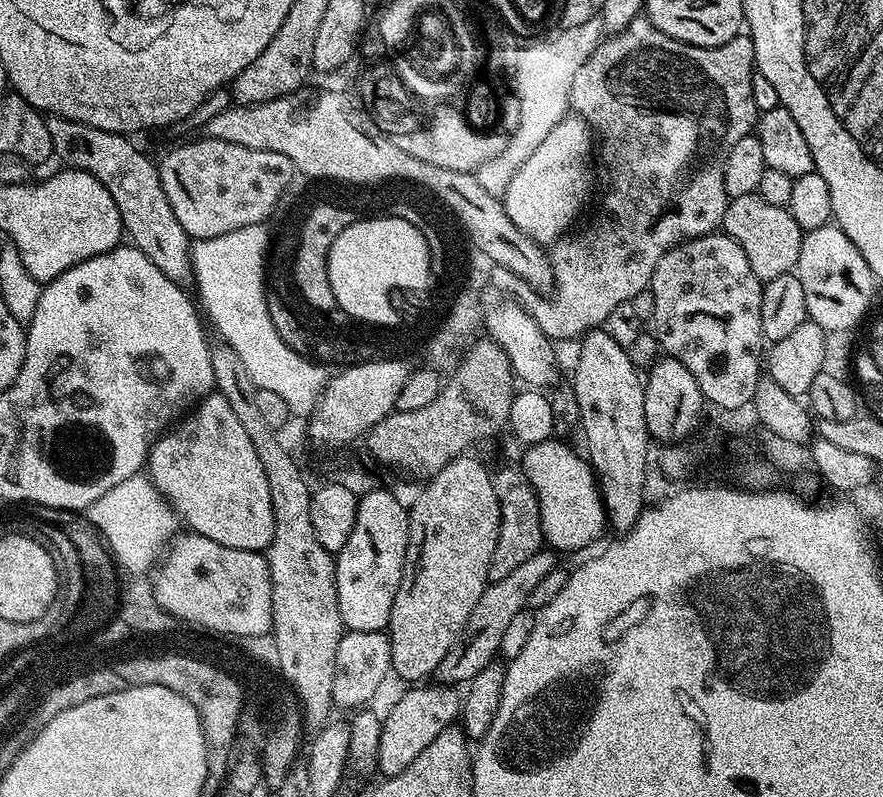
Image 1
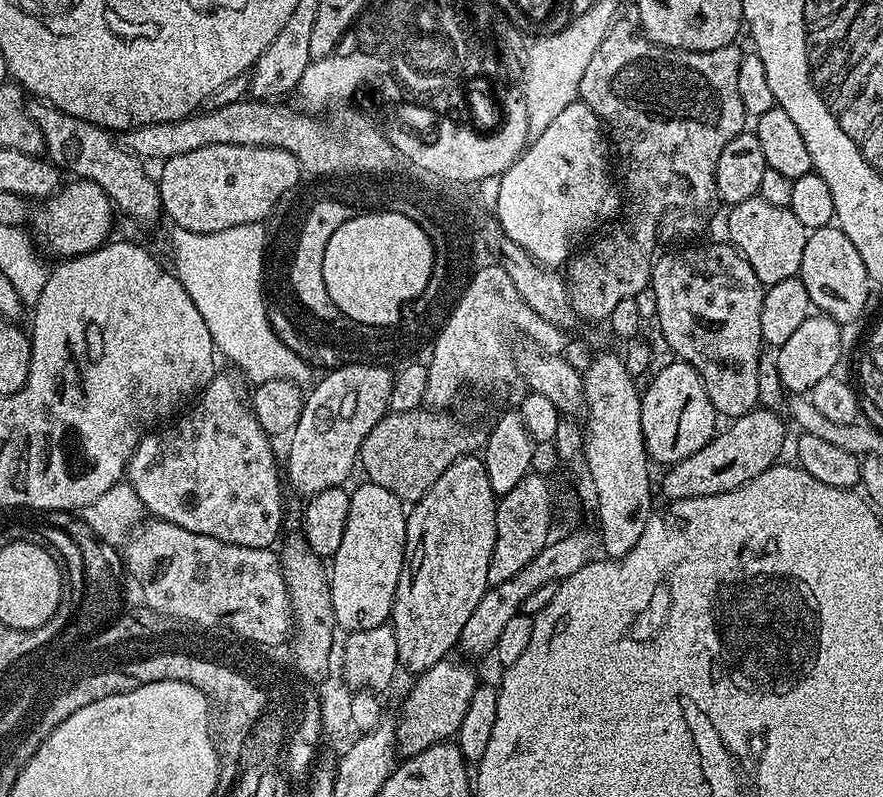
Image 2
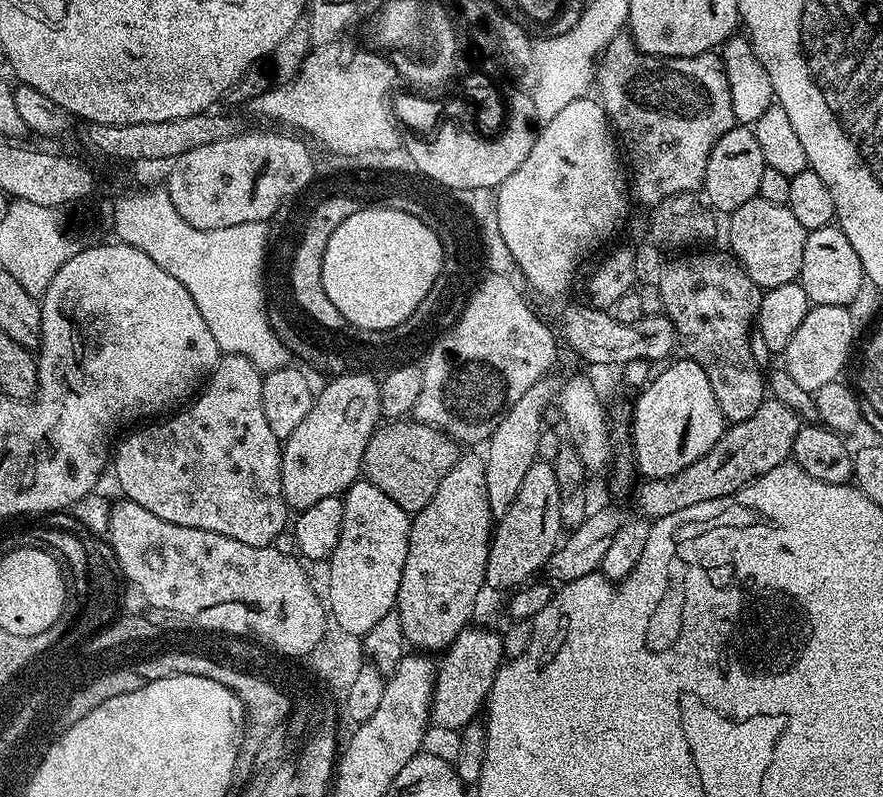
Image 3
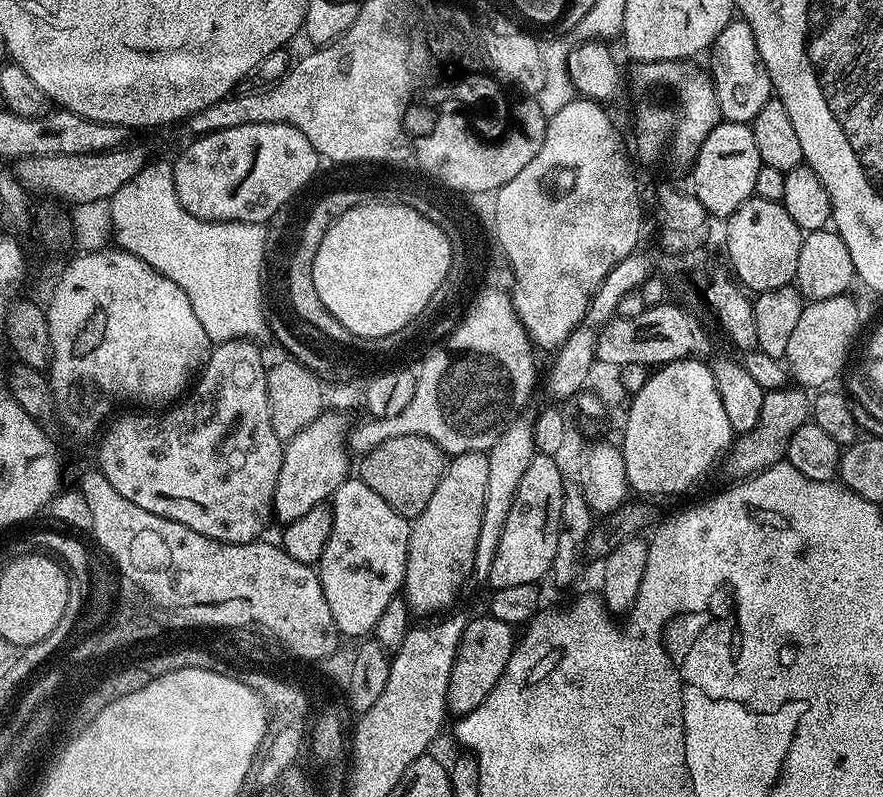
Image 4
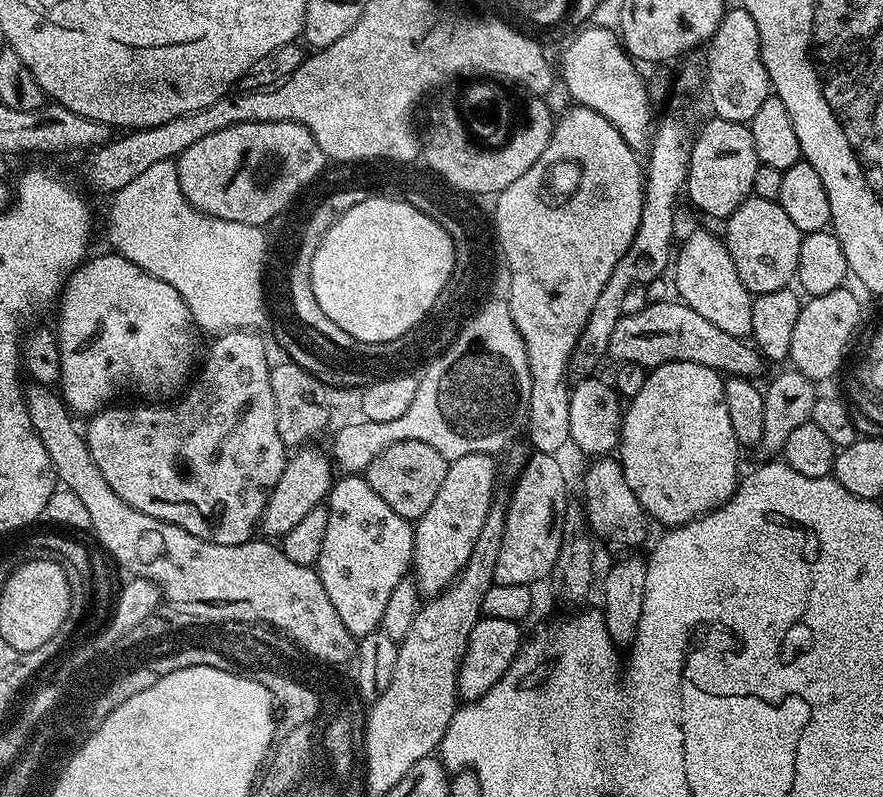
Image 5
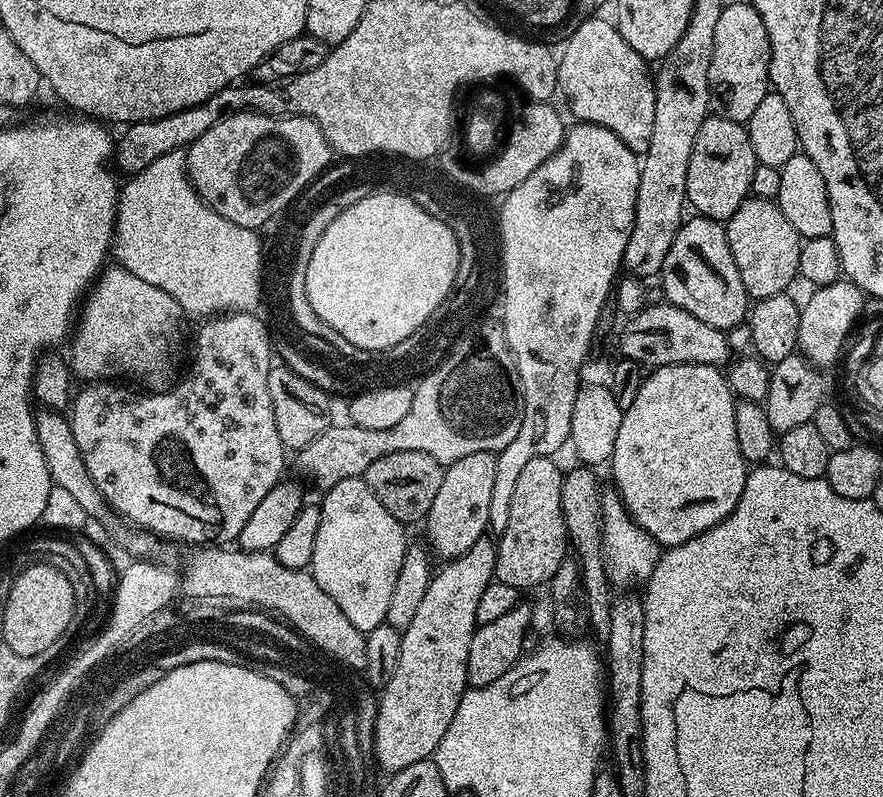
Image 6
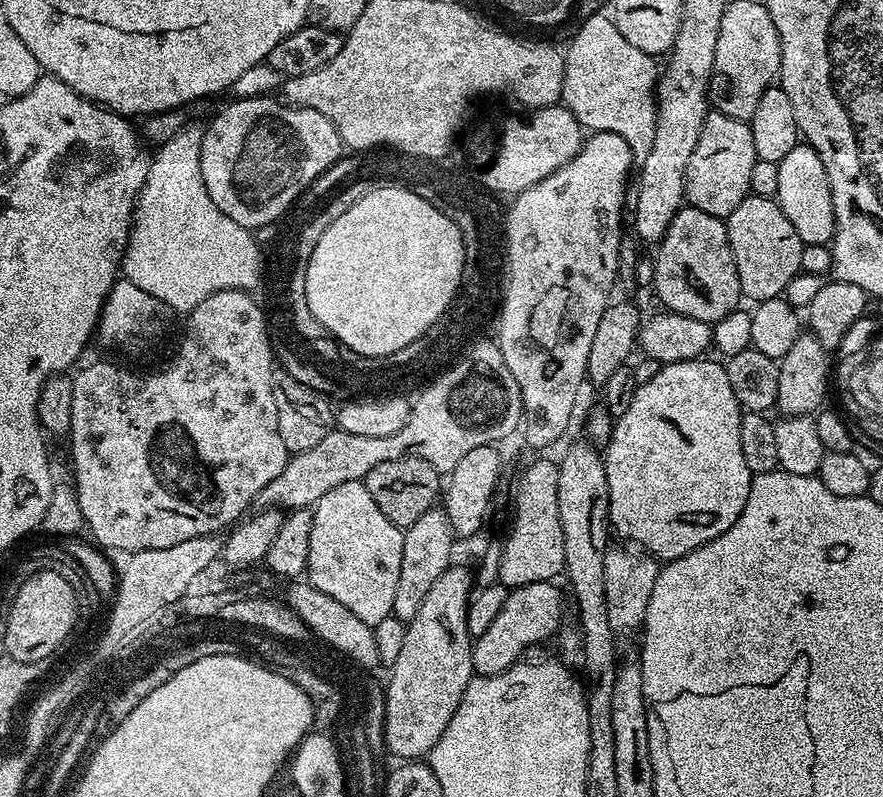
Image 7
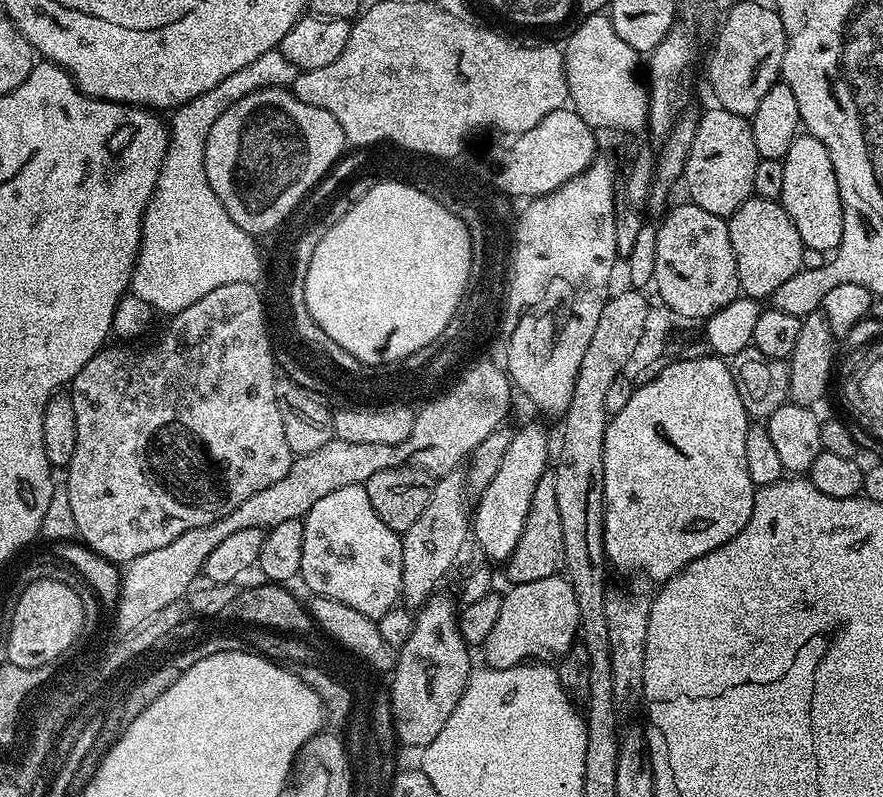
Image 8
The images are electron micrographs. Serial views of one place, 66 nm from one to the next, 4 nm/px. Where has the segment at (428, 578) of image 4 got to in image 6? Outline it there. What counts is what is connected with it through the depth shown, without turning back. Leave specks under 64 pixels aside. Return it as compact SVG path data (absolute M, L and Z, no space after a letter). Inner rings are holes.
M494 452L466 454L466 458L458 458L458 462L447 465L442 478L442 487L434 498L434 506L430 506L426 517L428 524L427 547L433 557L447 562L466 554L474 542L485 539L488 519L492 516L492 491L496 488L496 457Z

